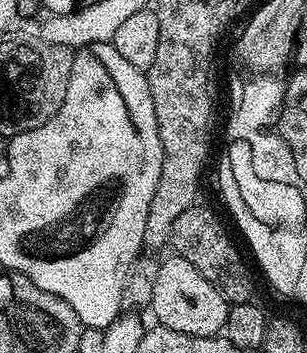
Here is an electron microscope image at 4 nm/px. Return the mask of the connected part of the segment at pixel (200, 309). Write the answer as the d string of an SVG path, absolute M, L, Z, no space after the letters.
M175 253L169 254L168 260L160 263L158 273L154 277L154 293L150 311L156 314L155 322L166 329L174 329L178 333L186 333L194 337L210 337L223 332L224 322L228 316L230 304L186 261Z

